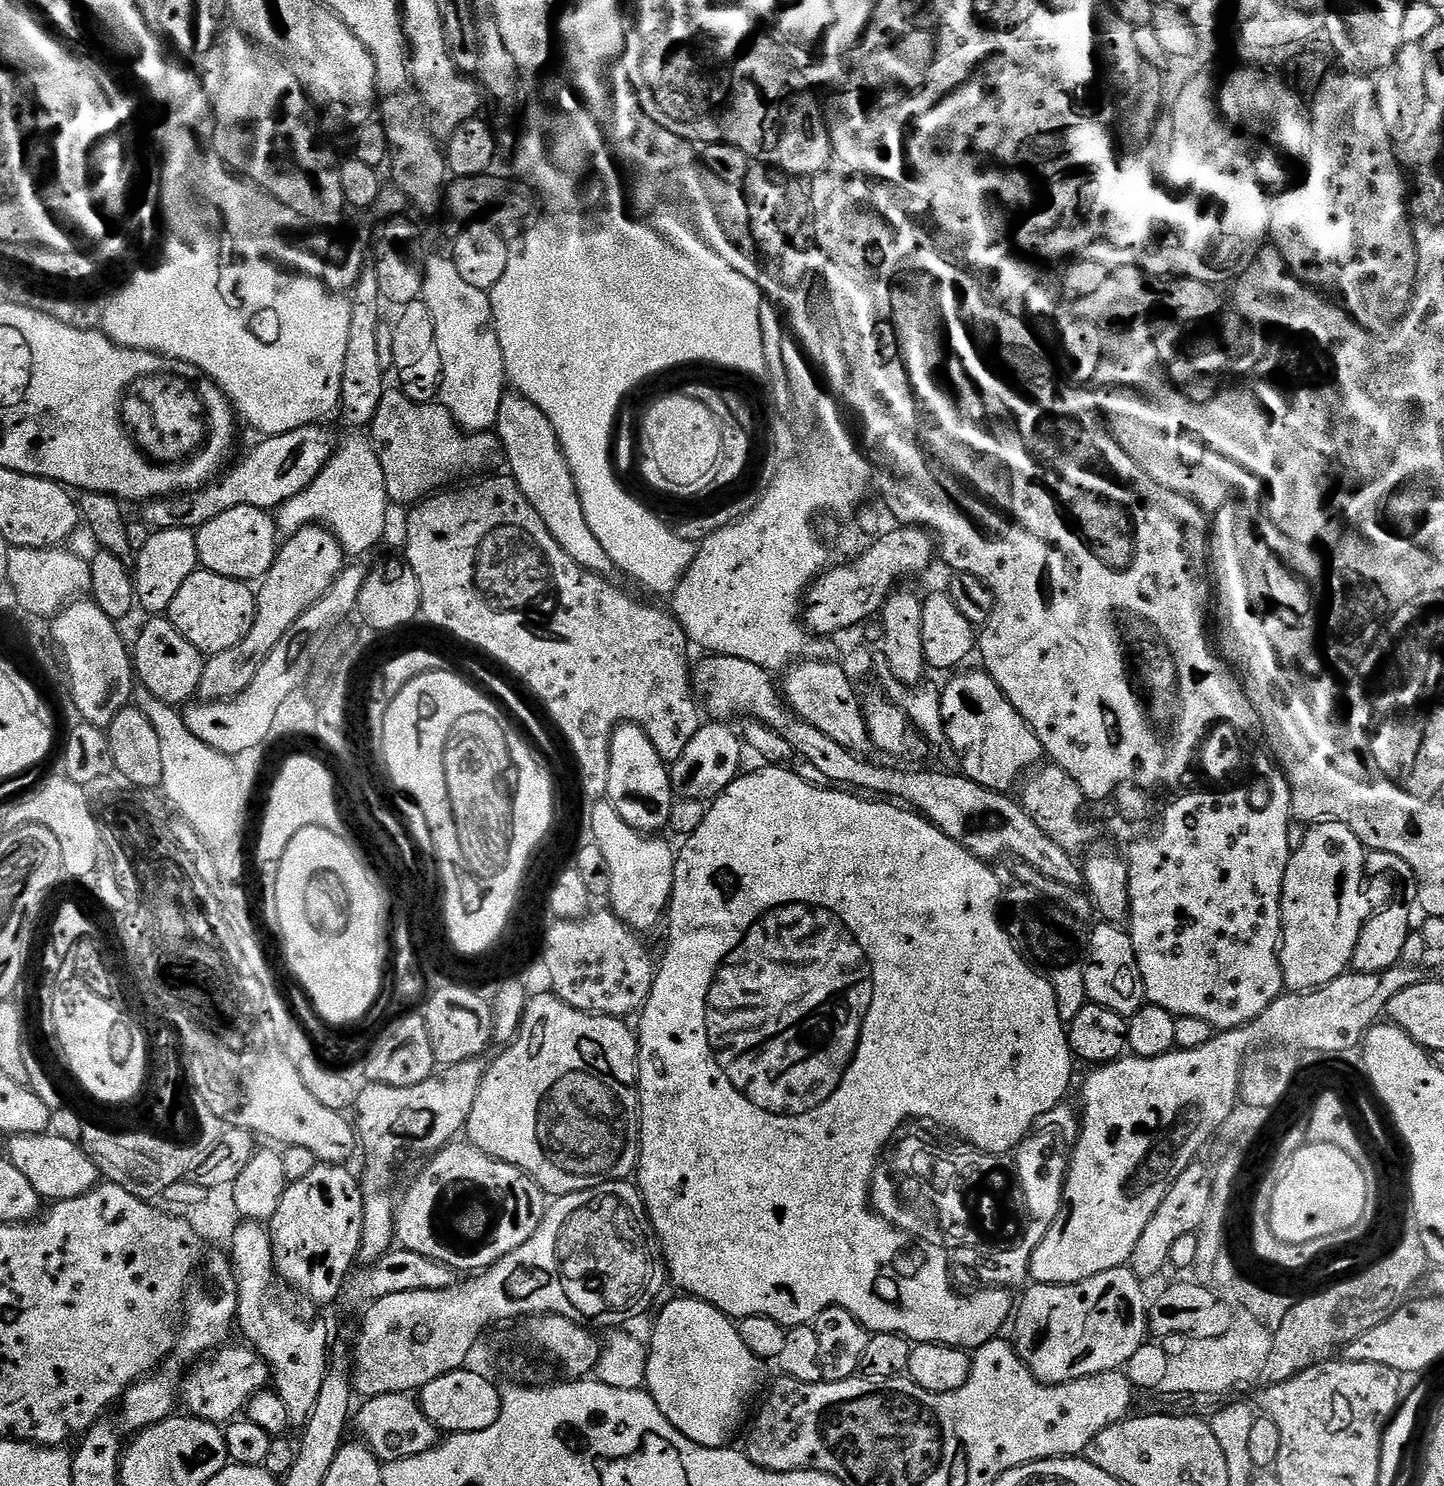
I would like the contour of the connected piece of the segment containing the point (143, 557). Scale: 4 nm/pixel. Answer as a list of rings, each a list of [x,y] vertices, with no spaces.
[[[161,528],[151,534],[153,536],[141,548],[139,545],[135,557],[136,602],[141,609],[144,607],[146,611],[152,612],[148,614],[164,614],[167,613],[170,602],[174,602],[174,594],[178,594],[182,582],[186,582],[186,578],[197,571],[196,534],[186,528]]]

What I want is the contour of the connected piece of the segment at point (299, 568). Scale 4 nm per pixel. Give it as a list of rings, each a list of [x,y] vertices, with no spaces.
[[[323,527],[302,528],[284,541],[279,545],[276,561],[259,581],[256,617],[254,626],[250,626],[250,634],[246,634],[238,646],[230,646],[230,650],[222,650],[222,654],[205,659],[198,693],[201,701],[233,700],[242,694],[242,690],[254,682],[254,674],[258,674],[258,666],[266,662],[270,650],[282,642],[282,634],[286,634],[286,630],[290,630],[290,626],[294,626],[294,622],[298,622],[298,618],[302,618],[310,606],[317,604],[332,589],[332,583],[346,567],[343,546],[334,533]]]

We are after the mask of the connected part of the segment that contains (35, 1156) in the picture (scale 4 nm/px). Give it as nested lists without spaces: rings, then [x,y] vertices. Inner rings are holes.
[[[53,1134],[42,1136],[14,1136],[7,1141],[8,1161],[18,1166],[21,1174],[30,1181],[30,1186],[45,1201],[55,1202],[66,1198],[78,1198],[101,1183],[100,1167],[92,1161],[92,1155],[79,1143]]]

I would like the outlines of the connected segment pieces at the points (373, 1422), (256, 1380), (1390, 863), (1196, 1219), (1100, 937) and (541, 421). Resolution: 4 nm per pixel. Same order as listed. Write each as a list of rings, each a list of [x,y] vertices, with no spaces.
[[[391,1392],[369,1397],[362,1403],[362,1408],[359,1407],[354,1416],[354,1428],[357,1428],[363,1443],[383,1463],[392,1463],[428,1452],[439,1441],[439,1429],[426,1419],[419,1401],[407,1393]]]
[[[247,1343],[221,1346],[207,1358],[201,1358],[183,1373],[178,1396],[187,1411],[198,1420],[209,1420],[221,1426],[237,1419],[247,1409],[255,1392],[265,1391],[270,1384],[266,1361]]]
[[[1368,852],[1366,856],[1366,864],[1369,869],[1377,868],[1380,872],[1388,872],[1388,876],[1392,879],[1392,884],[1396,888],[1400,888],[1396,892],[1396,896],[1400,900],[1396,900],[1393,904],[1388,904],[1384,909],[1373,911],[1372,915],[1362,926],[1362,934],[1358,934],[1358,946],[1354,946],[1354,954],[1352,955],[1351,967],[1357,972],[1385,972],[1388,968],[1395,968],[1401,963],[1400,960],[1406,956],[1407,938],[1414,931],[1412,925],[1412,908],[1404,900],[1410,902],[1416,900],[1416,879],[1414,878],[1414,870],[1410,870],[1410,865],[1402,862],[1402,858],[1398,858],[1398,854],[1386,854],[1385,852]]]
[[[1193,1162],[1186,1171],[1180,1175],[1178,1182],[1170,1186],[1170,1194],[1162,1198],[1162,1206],[1154,1210],[1154,1218],[1142,1230],[1142,1238],[1138,1238],[1138,1246],[1134,1246],[1134,1254],[1130,1261],[1130,1267],[1134,1275],[1140,1277],[1141,1281],[1148,1282],[1151,1276],[1159,1274],[1163,1268],[1169,1267],[1170,1249],[1182,1234],[1191,1232],[1199,1233],[1206,1218],[1206,1210],[1210,1210],[1210,1198],[1212,1197],[1212,1177],[1214,1175],[1211,1167]]]
[[[1100,922],[1097,925],[1087,937],[1088,950],[1084,965],[1086,994],[1091,1003],[1106,1006],[1106,1010],[1114,1010],[1119,1016],[1130,1018],[1146,1003],[1144,983],[1138,970],[1138,958],[1134,954],[1131,935],[1112,922]]]
[[[508,392],[499,404],[494,431],[503,444],[509,473],[526,500],[534,506],[535,512],[542,518],[558,546],[562,546],[562,550],[566,550],[566,554],[588,572],[611,577],[614,572],[612,559],[610,554],[606,554],[606,550],[602,550],[602,542],[594,538],[594,530],[590,530],[586,522],[576,480],[572,477],[549,419],[524,396]]]

